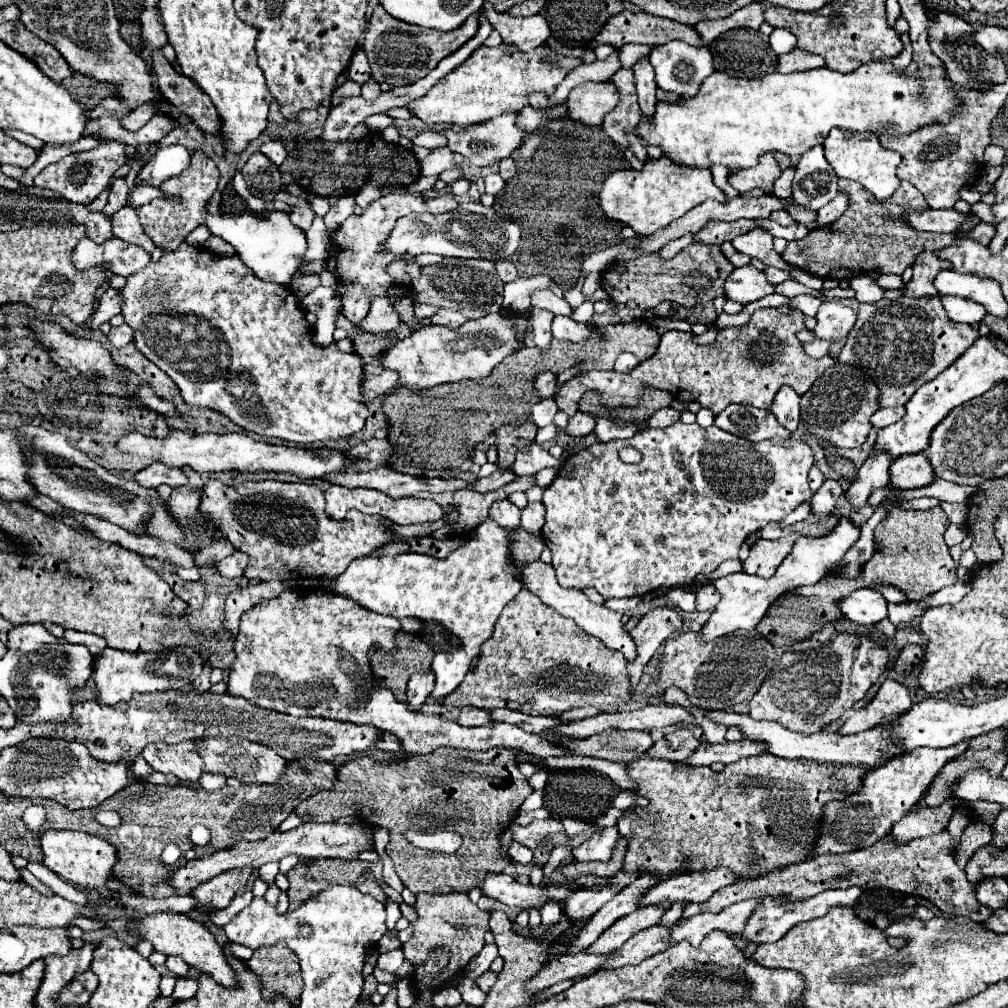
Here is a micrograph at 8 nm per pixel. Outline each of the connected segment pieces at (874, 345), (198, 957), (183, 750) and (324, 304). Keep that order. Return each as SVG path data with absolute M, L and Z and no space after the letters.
M941 298L933 300L933 306L923 306L919 310L909 310L909 314L857 314L857 324L843 346L839 360L845 364L853 364L861 368L867 376L875 380L881 388L879 406L905 406L913 392L921 388L925 382L937 378L949 364L953 364L977 338L979 334L969 324L957 324L947 318Z
M155 912L151 916L145 916L143 920L131 922L129 928L131 928L133 936L153 942L157 952L163 952L165 956L181 956L191 968L195 968L201 974L209 974L223 988L235 988L239 984L235 970L225 960L225 954L223 954L221 946L217 944L215 936L203 924L191 920L189 916L175 914L175 912Z
M181 742L177 746L169 744L149 744L143 750L143 758L147 764L157 772L167 772L177 776L183 782L197 782L201 778L201 758L197 758L197 752L193 754L193 742Z
M319 286L303 298L303 308L317 316L317 322L313 326L313 342L317 346L329 346L333 342L335 318L341 312L339 294L331 288Z

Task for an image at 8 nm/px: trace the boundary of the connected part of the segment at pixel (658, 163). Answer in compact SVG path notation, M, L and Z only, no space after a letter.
M669 158L649 160L641 170L617 170L607 176L601 192L599 206L609 220L631 226L639 236L647 236L659 228L669 226L673 220L685 216L691 208L705 200L725 200L725 194L713 184L709 170L675 166Z

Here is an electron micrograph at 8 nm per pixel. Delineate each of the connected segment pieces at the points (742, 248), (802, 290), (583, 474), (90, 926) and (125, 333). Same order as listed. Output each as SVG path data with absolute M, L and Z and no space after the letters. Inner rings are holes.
M753 228L751 232L745 232L737 238L733 238L733 248L741 254L747 254L751 258L759 258L763 264L791 272L795 270L791 264L787 264L775 250L773 250L773 236L761 228Z
M786 280L780 284L777 284L775 290L777 294L781 294L789 298L794 298L801 294L811 294L821 300L825 299L821 291L806 288L806 286L793 280Z
M675 422L669 428L645 428L639 430L629 440L611 440L607 444L593 444L591 448L579 450L575 456L567 458L567 462L561 466L557 478L551 482L549 488L545 488L543 494L543 506L545 506L545 524L541 528L543 540L547 548L553 554L553 568L557 582L565 588L595 588L605 600L609 598L629 598L629 596L645 596L647 592L655 592L657 588L675 588L691 584L699 574L711 574L717 570L717 566L723 560L733 560L739 556L739 548L745 542L745 538L761 528L765 528L769 522L783 520L789 512L793 512L799 504L809 502L813 492L809 490L809 468L813 466L813 450L797 438L769 438L765 442L749 442L745 438L739 438L735 434L729 434L721 428L709 426L701 428L699 424L683 424ZM633 446L643 454L643 460L639 464L625 464L619 460L619 448Z
M80 916L74 919L71 925L76 925L82 930L97 930L106 926L106 921L102 920L100 922L94 921L92 919Z
M123 324L123 326L117 326L117 328L111 328L111 332L107 334L109 342L115 346L115 348L123 348L125 344L129 344L133 340L133 330Z

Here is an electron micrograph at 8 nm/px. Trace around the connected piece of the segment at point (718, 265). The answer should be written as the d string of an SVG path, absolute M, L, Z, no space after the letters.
M691 244L683 248L675 258L661 260L655 256L641 256L631 262L619 262L601 274L601 286L619 304L633 300L641 310L649 310L661 302L677 302L683 308L713 302L717 296L725 296L725 280L733 272L733 264L723 256L719 248L705 248L703 244Z

